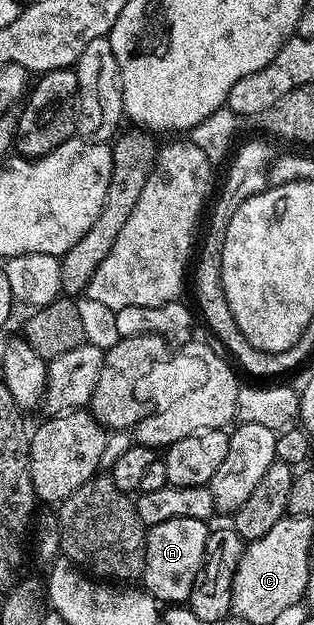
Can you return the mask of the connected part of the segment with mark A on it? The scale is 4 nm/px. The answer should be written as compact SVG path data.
M168 519L168 523L156 523L147 528L141 584L146 592L154 596L155 601L159 603L189 602L192 583L196 583L196 575L200 571L202 560L206 558L206 540L209 534L207 522L200 519Z

